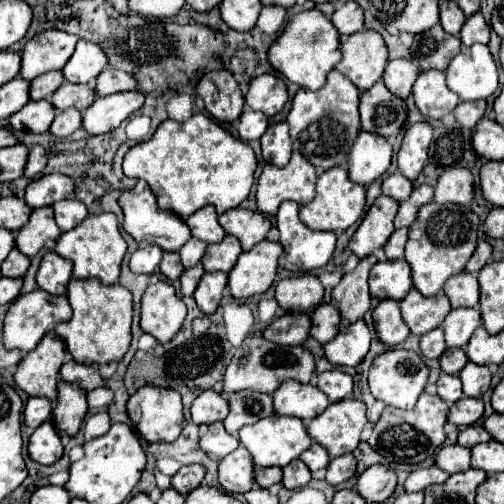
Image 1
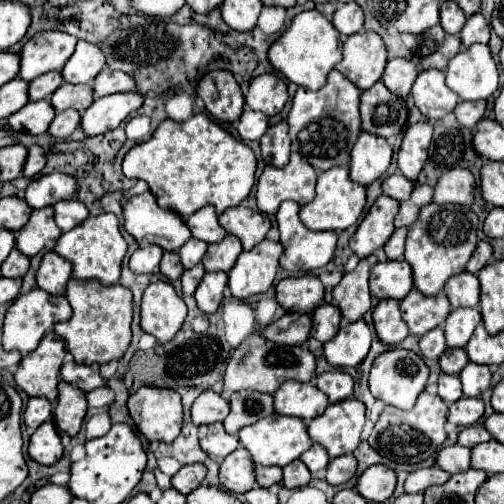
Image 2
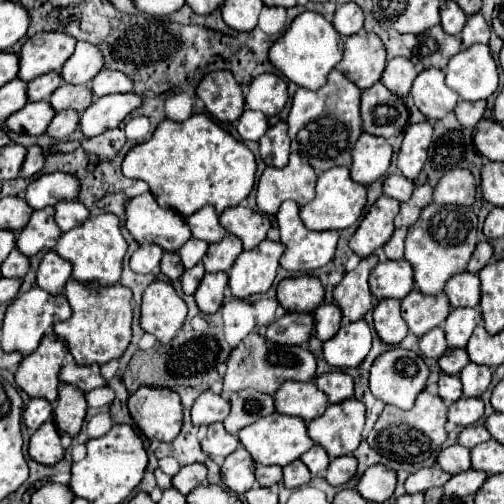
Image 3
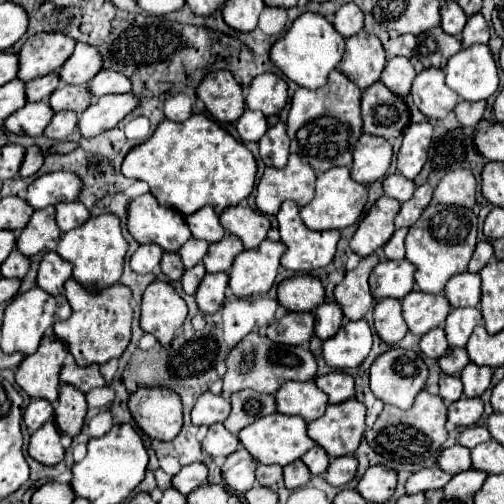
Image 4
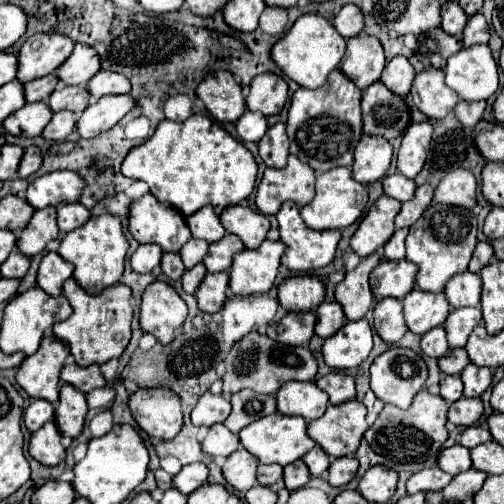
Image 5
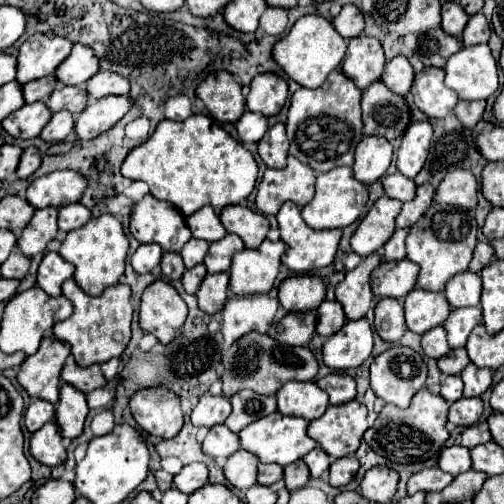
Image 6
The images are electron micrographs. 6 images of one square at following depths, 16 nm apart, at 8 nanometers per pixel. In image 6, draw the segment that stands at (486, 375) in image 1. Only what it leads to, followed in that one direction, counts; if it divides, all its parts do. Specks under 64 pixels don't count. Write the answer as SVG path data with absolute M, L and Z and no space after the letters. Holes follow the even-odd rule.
M468 364L462 372L464 396L482 396L492 384L492 370Z

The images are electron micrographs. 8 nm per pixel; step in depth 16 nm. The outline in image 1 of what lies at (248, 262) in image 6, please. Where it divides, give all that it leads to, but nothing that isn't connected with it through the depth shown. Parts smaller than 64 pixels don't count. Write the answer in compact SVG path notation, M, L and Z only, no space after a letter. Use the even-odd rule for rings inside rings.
M262 240L252 250L242 252L236 260L236 266L228 274L230 294L238 300L264 294L276 278L280 254L282 246L270 240Z

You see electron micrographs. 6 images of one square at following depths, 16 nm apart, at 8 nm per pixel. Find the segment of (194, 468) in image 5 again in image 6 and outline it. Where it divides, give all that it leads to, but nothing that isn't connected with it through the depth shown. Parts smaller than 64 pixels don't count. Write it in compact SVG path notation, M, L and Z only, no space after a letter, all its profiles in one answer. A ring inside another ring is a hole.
M188 464L180 470L180 474L174 476L174 486L184 494L196 492L206 482L208 482L208 468L204 464Z

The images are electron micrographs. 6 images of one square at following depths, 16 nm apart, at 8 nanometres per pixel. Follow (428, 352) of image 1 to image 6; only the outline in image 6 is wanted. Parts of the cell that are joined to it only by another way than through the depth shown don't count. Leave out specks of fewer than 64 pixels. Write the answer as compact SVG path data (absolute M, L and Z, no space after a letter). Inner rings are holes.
M442 326L432 328L422 336L422 350L430 358L442 358L448 354L448 342L446 342L446 332Z

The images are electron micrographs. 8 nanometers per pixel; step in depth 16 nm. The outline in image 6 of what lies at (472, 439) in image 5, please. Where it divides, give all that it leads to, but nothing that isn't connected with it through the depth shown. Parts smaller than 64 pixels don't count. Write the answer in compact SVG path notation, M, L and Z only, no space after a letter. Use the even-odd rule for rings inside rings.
M468 426L462 436L460 436L460 444L466 446L466 448L474 448L478 444L484 444L484 442L490 442L490 432L482 426Z

